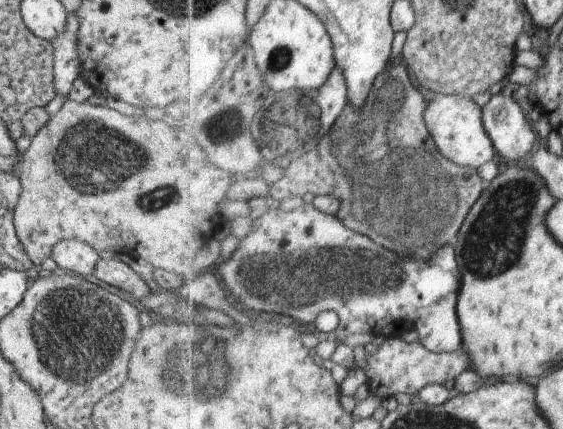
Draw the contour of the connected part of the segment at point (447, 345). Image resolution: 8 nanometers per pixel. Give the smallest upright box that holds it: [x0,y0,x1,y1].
[213,203,464,352]

